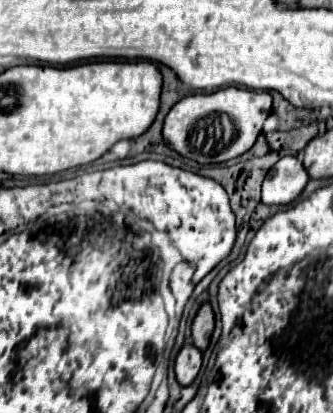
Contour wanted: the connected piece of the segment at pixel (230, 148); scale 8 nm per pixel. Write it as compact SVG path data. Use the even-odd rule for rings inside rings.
M221 88L215 94L191 94L179 100L163 120L163 140L181 156L199 164L217 164L247 152L271 112L269 92L247 88Z

